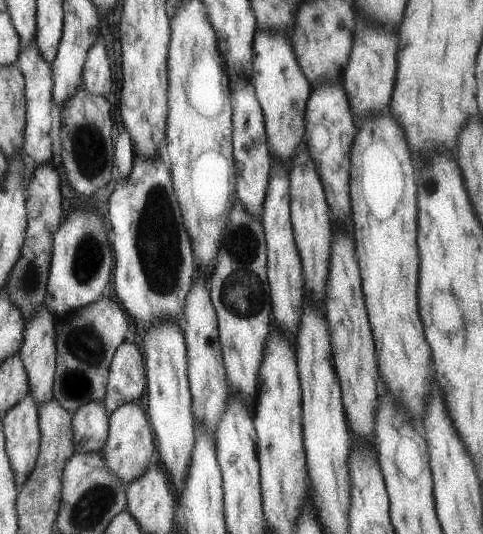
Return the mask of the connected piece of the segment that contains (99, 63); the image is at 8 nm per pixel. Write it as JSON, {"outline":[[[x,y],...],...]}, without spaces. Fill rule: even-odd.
{"outline":[[[96,38],[92,47],[87,51],[81,73],[81,88],[91,94],[102,95],[108,93],[112,82],[112,72],[108,64],[108,56],[104,44]]]}

